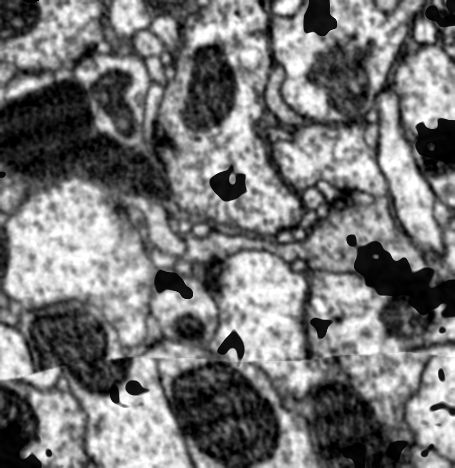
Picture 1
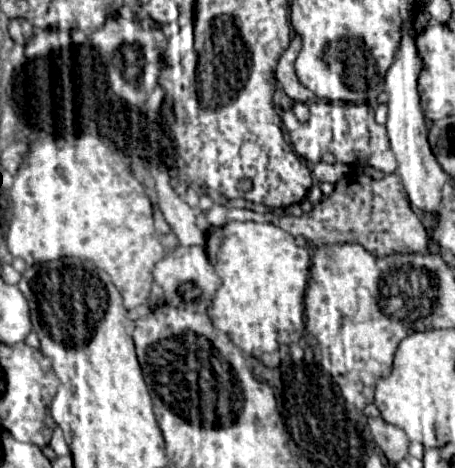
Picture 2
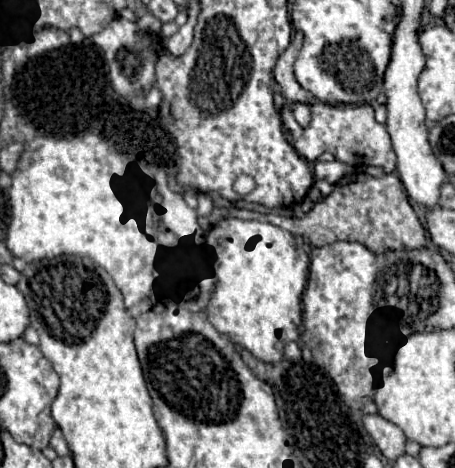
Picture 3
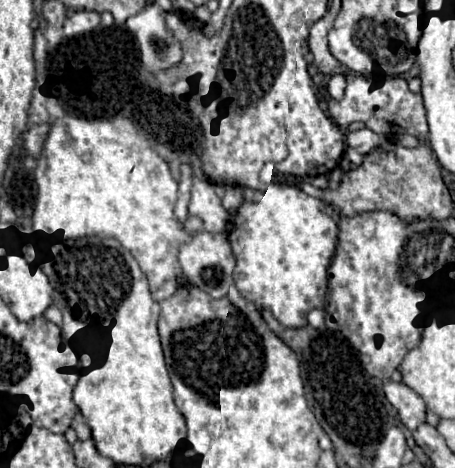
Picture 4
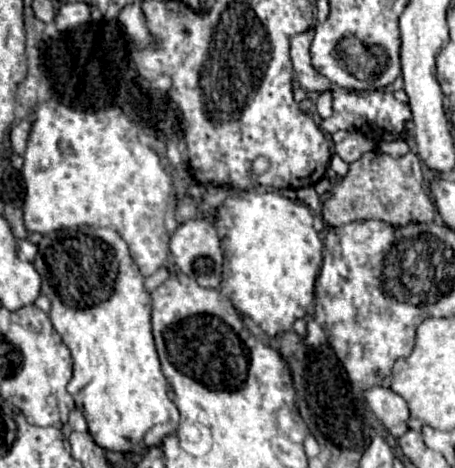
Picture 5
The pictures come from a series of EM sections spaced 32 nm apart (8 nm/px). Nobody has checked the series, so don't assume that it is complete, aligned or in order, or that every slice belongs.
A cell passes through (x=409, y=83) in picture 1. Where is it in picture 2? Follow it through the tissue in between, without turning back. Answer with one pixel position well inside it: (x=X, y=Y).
(x=453, y=80)

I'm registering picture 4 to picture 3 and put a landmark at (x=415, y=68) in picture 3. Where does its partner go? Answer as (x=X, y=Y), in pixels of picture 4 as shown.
(x=450, y=41)

